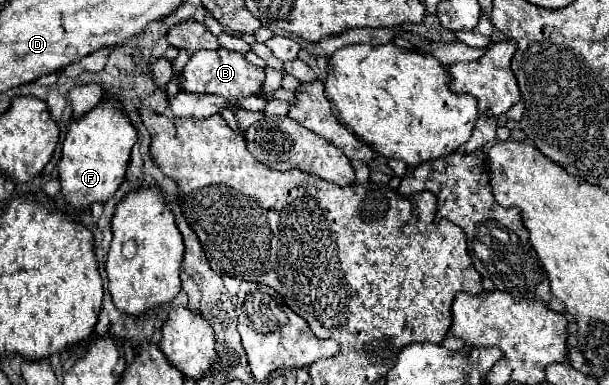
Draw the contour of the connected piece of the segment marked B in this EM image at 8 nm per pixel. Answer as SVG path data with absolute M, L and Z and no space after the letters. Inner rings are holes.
M226 48L218 50L200 50L194 52L188 64L182 70L182 88L194 94L218 94L226 100L242 100L248 96L260 94L260 84L264 80L264 72L258 66L252 66L242 54L230 52Z

